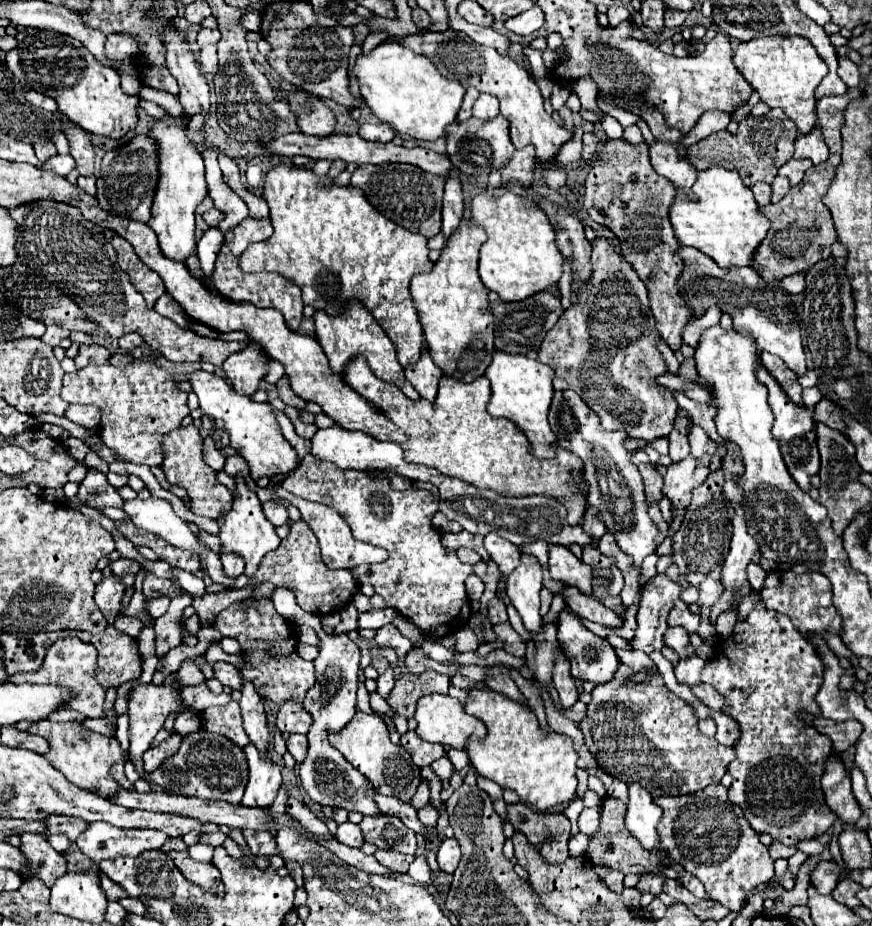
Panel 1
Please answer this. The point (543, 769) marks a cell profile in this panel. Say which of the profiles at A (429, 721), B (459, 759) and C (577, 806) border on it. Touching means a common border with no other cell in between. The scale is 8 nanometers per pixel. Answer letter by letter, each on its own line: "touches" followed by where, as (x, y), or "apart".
A: touches (478, 736)
B: touches (467, 755)
C: touches (569, 803)

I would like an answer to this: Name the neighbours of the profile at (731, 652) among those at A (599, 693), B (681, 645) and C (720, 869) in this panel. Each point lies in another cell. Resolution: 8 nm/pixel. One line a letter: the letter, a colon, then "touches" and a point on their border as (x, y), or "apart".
A: touches (733, 759)
B: apart
C: touches (742, 811)

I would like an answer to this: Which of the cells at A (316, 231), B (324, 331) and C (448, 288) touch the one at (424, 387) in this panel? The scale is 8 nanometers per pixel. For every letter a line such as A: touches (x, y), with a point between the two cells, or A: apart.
A: touches (416, 360)
B: touches (411, 383)
C: touches (433, 360)

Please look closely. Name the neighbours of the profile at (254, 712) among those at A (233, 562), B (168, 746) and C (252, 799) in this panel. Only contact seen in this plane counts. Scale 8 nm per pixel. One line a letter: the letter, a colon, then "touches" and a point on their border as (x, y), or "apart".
A: apart
B: apart
C: touches (258, 747)

